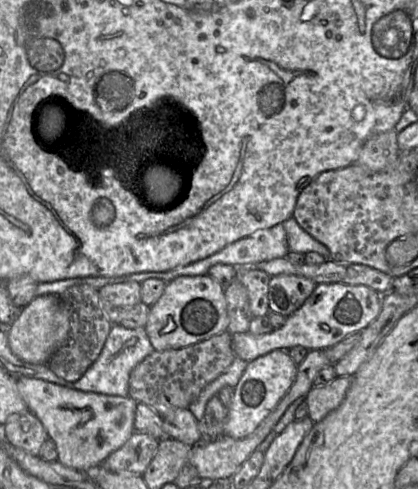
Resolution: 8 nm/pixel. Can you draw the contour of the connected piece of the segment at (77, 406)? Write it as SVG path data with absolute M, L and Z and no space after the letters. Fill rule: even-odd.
M32 377L16 378L28 411L42 422L49 438L57 446L57 460L67 467L86 472L102 464L135 432L134 419L138 402L129 396L83 392Z

